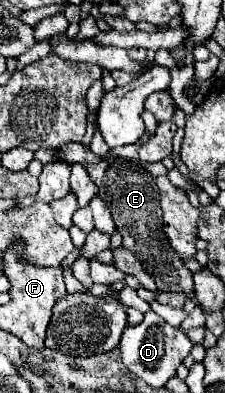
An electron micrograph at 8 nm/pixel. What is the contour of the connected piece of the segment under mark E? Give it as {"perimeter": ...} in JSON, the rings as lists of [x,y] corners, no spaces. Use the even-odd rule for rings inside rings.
{"perimeter":[[[80,143],[66,145],[60,149],[60,157],[68,163],[80,163],[86,165],[86,171],[90,179],[98,185],[100,193],[98,197],[106,203],[106,207],[112,211],[112,219],[116,223],[116,229],[122,235],[122,247],[126,247],[130,253],[136,255],[136,259],[142,263],[146,273],[156,281],[158,291],[174,291],[174,293],[194,293],[192,287],[192,271],[184,265],[180,255],[170,247],[168,237],[162,227],[162,209],[160,209],[160,193],[154,183],[154,177],[142,169],[140,165],[128,161],[128,159],[112,159],[106,161],[98,155],[94,155],[90,149],[86,149]]]}

